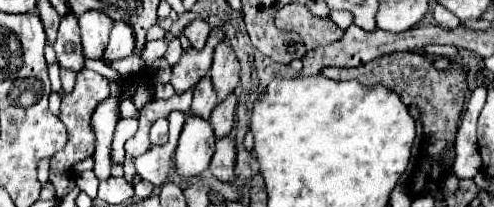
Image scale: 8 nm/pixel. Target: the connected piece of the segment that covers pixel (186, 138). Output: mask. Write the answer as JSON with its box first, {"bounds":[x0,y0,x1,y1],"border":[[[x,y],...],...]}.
{"bounds":[175,115,215,179],"border":[[[189,115],[179,137],[179,145],[175,149],[175,171],[185,179],[199,177],[203,171],[209,169],[213,151],[215,135],[211,125],[205,119]]]}

